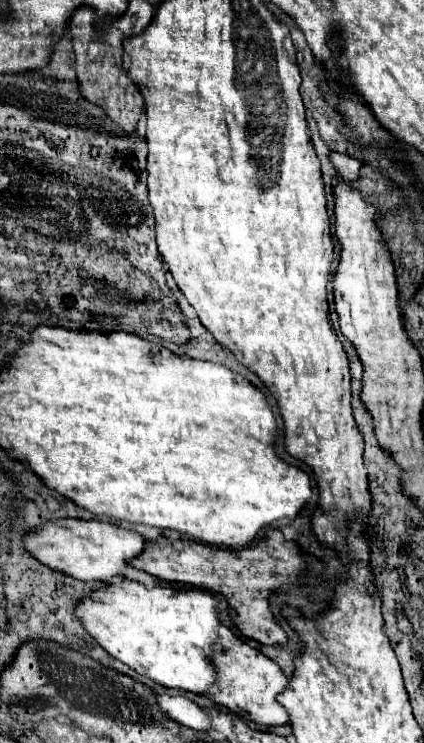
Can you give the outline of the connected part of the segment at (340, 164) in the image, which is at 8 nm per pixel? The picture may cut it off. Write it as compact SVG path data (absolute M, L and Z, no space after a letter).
M330 153L330 159L332 159L332 165L336 167L336 171L342 179L348 179L348 181L360 179L360 169L362 169L360 159L348 157L348 155L342 155L342 153Z

